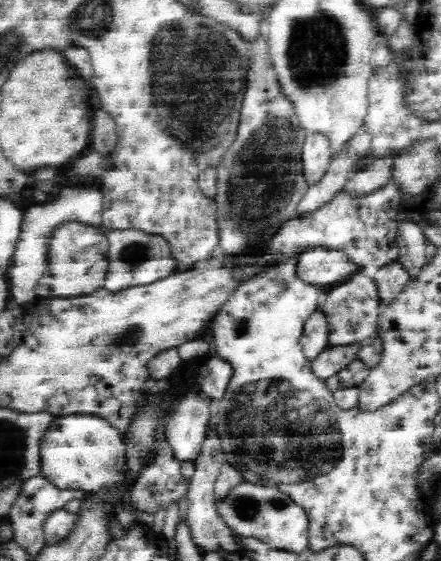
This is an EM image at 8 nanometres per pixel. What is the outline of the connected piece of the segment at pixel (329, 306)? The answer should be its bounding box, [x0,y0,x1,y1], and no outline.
[323,269,381,346]

